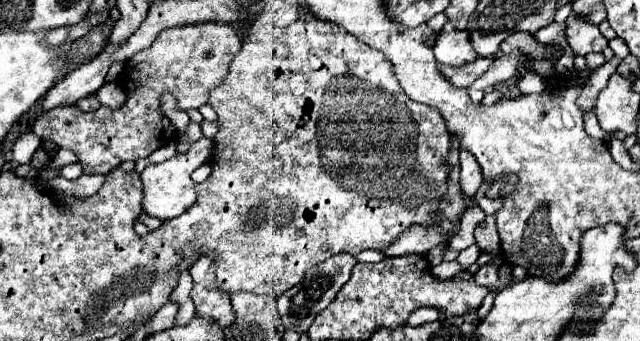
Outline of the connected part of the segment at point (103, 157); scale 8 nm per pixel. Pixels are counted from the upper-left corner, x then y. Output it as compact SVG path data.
M189 24L189 26L167 28L167 30L159 32L159 36L155 38L155 42L149 48L141 50L139 54L135 54L133 58L127 60L127 64L125 64L127 100L121 108L113 110L113 108L101 106L95 112L81 112L75 106L61 106L57 110L41 114L33 124L33 132L43 142L53 142L57 148L75 152L75 156L79 158L79 164L83 166L83 174L109 174L121 162L145 158L151 152L155 152L157 148L173 142L177 128L161 112L161 94L171 92L177 98L177 108L183 112L201 108L203 104L209 102L209 92L215 86L219 86L223 82L223 78L227 76L229 62L233 60L235 52L239 52L239 50L241 50L241 40L239 40L237 30L231 24Z

